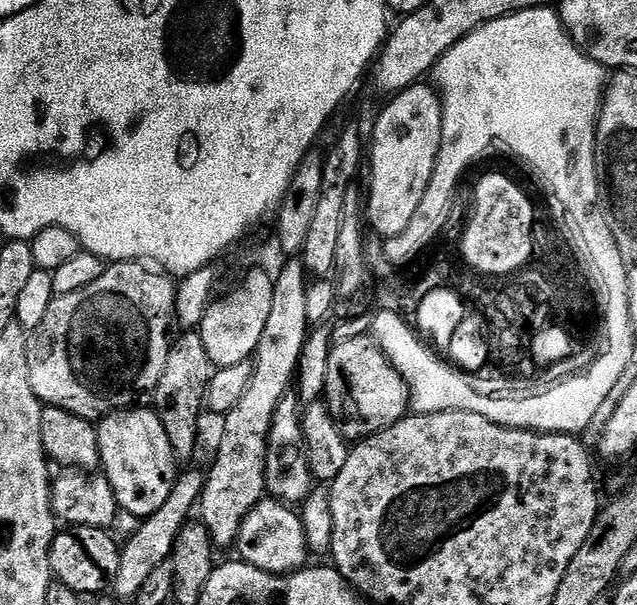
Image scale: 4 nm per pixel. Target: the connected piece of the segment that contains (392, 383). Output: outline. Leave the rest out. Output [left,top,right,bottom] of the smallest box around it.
[324,336,410,443]

